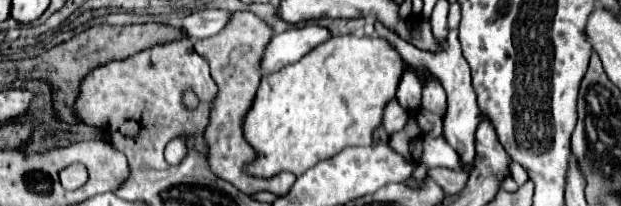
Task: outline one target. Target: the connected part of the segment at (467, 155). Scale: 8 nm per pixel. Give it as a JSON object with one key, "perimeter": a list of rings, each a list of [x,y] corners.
{"perimeter":[[[375,21],[375,31],[377,31],[377,35],[381,39],[385,39],[387,43],[391,43],[395,47],[395,51],[401,55],[401,59],[405,59],[405,63],[415,65],[415,67],[427,67],[433,75],[439,77],[439,81],[441,81],[441,85],[445,87],[445,93],[447,93],[447,113],[443,117],[443,139],[459,153],[459,157],[465,163],[471,163],[475,159],[475,131],[477,131],[477,125],[481,121],[481,111],[477,107],[477,97],[475,97],[475,91],[471,87],[469,65],[467,65],[465,57],[461,55],[458,30],[449,31],[447,45],[439,53],[419,51],[415,45],[411,45],[405,39],[401,39],[393,29],[385,27],[381,21]]]}

